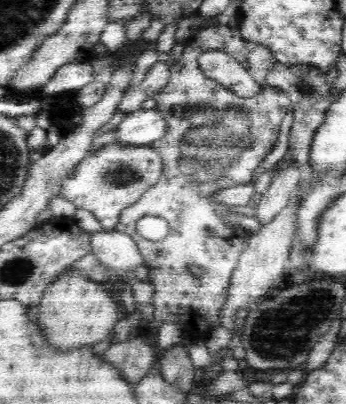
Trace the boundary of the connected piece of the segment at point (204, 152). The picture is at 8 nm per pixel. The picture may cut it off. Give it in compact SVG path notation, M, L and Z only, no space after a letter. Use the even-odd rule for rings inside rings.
M219 24L216 27L203 28L198 35L191 37L187 42L181 57L172 62L168 82L152 95L156 109L168 123L165 135L150 144L162 157L163 175L151 189L148 189L139 198L137 203L126 207L121 212L114 229L126 233L135 240L143 257L143 264L149 271L150 282L155 288L152 299L155 311L150 319L150 327L153 332L157 333L163 323L177 322L177 325L182 325L183 329L187 330L187 338L200 337L206 341L208 333L216 328L221 321L221 312L219 311L221 311L224 299L227 297L232 273L235 271L243 251L245 251L244 243L247 242L249 234L242 225L226 219L229 214L236 212L222 203L216 203L212 199L212 195L219 190L237 184L249 184L255 181L253 173L259 163L274 148L273 145L277 141L281 121L289 109L291 100L284 91L269 87L266 84L267 74L278 62L272 52L263 45L243 39L238 27L231 28L228 24ZM211 49L227 52L243 67L247 68L251 77L261 86L259 93L244 99L230 89L223 87L218 81L209 79L199 67L198 59L203 51L211 51ZM177 105L194 109L194 114L191 114L190 118L179 118L174 114ZM146 215L161 217L169 224L169 233L163 239L151 241L139 235L136 228L137 222ZM192 265L205 269L205 272L193 275L189 272L189 267Z

